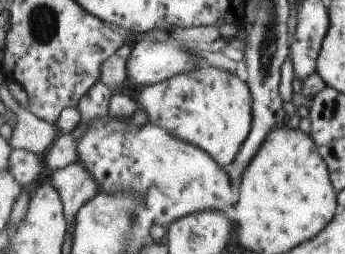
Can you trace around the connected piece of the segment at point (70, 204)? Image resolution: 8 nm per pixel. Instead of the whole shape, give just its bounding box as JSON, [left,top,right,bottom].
[53,160,100,223]

